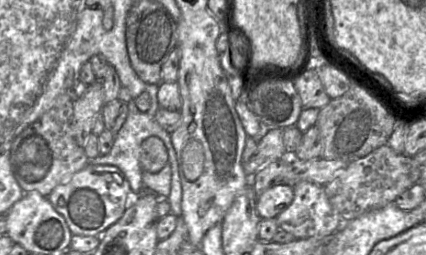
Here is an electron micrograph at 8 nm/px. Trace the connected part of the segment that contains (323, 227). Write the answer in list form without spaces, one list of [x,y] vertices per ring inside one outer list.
[[[300,181],[293,185],[293,192],[291,204],[276,217],[279,229],[293,234],[296,239],[306,239],[331,237],[343,225],[339,214],[328,200],[324,186]]]

